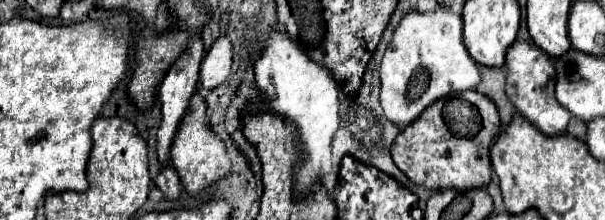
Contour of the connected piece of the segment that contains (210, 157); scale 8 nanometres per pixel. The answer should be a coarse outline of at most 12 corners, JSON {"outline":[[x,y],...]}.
{"outline":[[199,93],[177,131],[171,163],[201,195],[231,175],[225,145]]}

